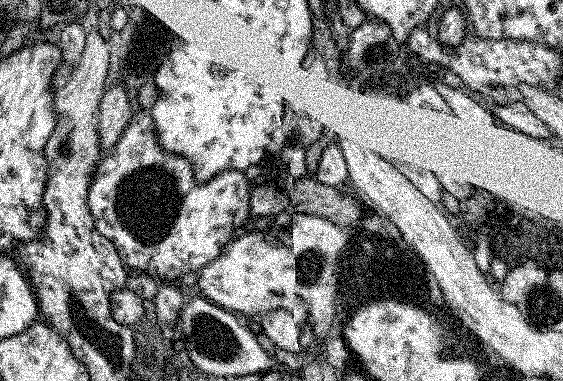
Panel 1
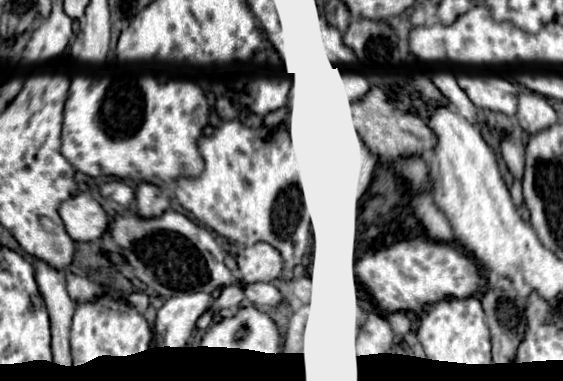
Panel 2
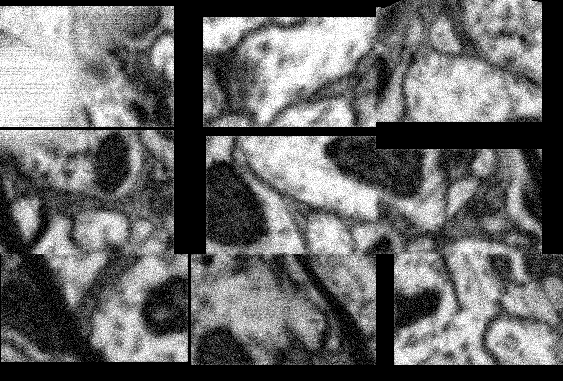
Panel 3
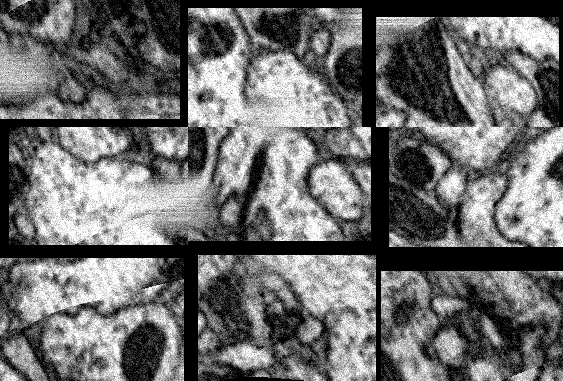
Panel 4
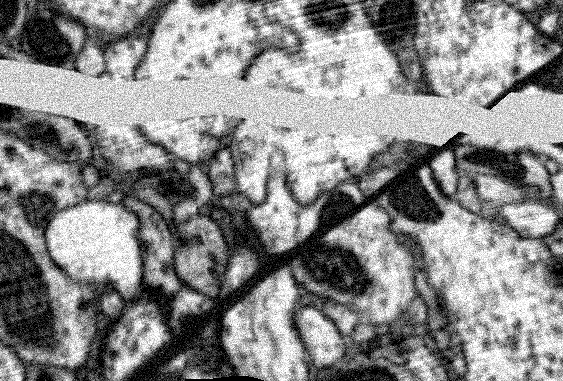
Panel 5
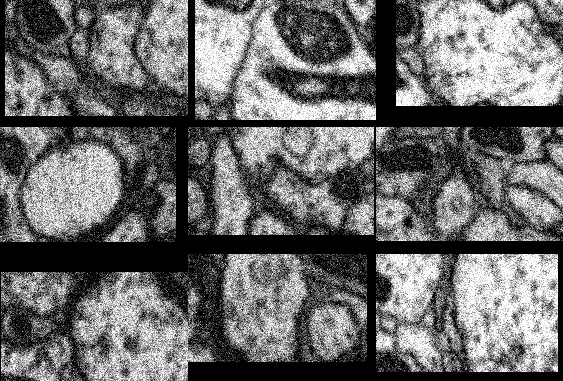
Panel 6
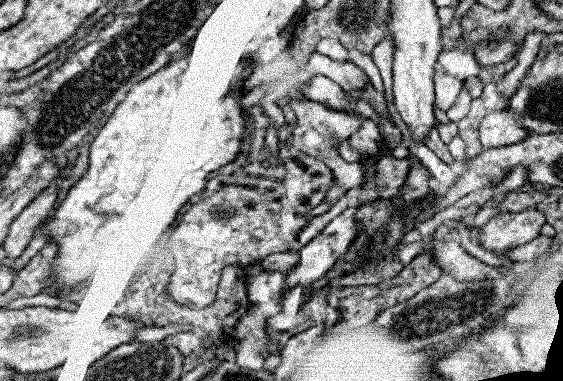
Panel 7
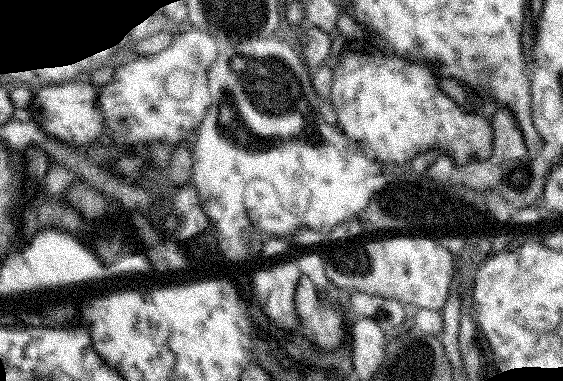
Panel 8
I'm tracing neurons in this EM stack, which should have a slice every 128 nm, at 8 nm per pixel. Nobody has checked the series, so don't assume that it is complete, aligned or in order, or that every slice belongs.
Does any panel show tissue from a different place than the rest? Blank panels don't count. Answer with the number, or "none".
7

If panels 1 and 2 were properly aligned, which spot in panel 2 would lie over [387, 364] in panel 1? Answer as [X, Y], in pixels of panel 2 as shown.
[393, 296]

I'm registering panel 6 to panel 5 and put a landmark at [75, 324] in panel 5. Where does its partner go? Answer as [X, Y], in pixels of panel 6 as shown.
[55, 290]

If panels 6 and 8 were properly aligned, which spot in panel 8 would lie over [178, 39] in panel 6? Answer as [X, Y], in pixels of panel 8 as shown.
[139, 112]

